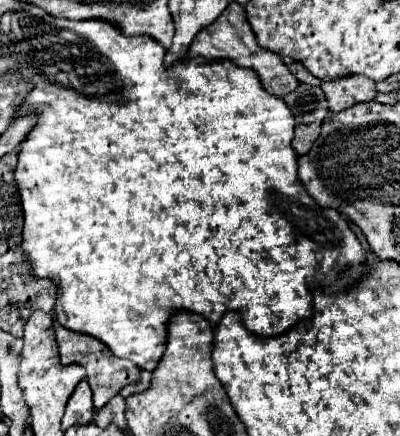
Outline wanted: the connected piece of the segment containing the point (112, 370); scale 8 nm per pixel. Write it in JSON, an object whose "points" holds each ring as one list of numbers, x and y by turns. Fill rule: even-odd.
{"points":[[55,323,55,335,57,335,57,343,59,343,61,363,63,365,77,363,77,365,83,365,87,369,87,381,93,389,95,411,103,409,115,395,121,393,121,389,125,385,131,385,131,383,139,381,139,369,131,361,113,357,113,353,109,353,109,349,105,349,105,345,101,345,97,339,85,337,83,333,73,333,73,331,65,329,61,323]]}

